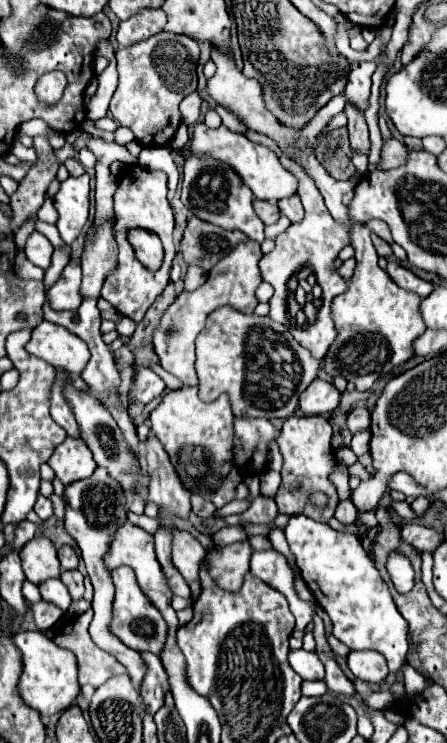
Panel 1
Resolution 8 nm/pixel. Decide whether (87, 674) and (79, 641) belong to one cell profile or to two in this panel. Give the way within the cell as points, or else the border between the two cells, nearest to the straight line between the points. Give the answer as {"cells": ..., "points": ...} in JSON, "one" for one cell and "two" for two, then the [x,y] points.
{"cells":"one","points":[[82,658]]}

